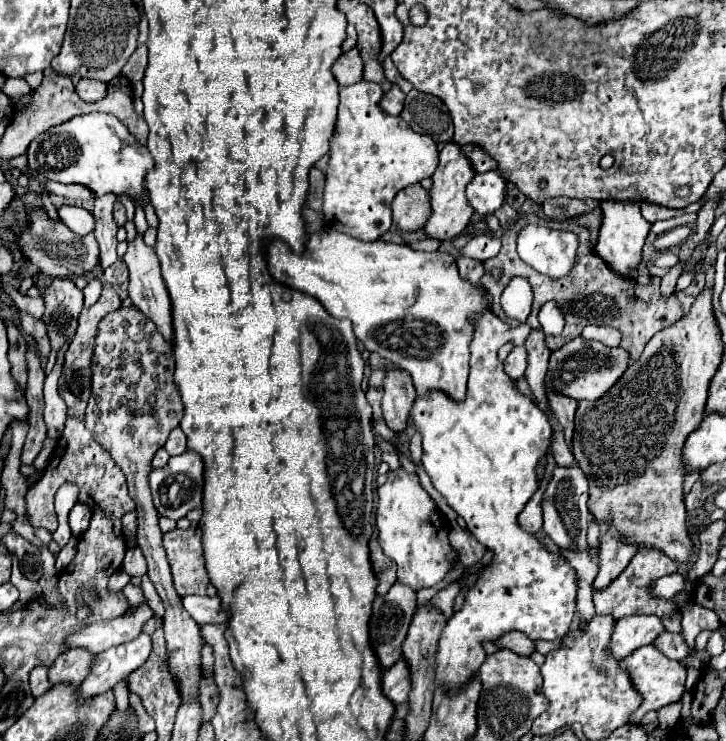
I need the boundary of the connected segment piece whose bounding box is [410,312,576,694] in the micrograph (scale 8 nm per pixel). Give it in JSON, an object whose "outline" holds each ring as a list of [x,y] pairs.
{"outline":[[[494,312],[474,314],[472,316],[474,336],[470,342],[470,380],[468,394],[464,402],[454,402],[446,394],[426,394],[418,396],[410,412],[410,420],[416,426],[416,432],[422,434],[422,466],[430,476],[434,488],[444,496],[448,506],[464,518],[466,528],[476,536],[476,540],[490,552],[494,558],[480,572],[476,582],[466,590],[462,608],[446,622],[434,664],[434,682],[436,688],[442,688],[446,694],[458,694],[466,684],[472,682],[480,670],[486,652],[482,642],[496,642],[504,634],[518,630],[530,640],[556,640],[568,634],[574,610],[576,610],[576,572],[562,560],[558,554],[548,552],[534,534],[528,534],[518,524],[518,514],[524,510],[532,494],[538,490],[536,484],[536,464],[550,448],[552,428],[544,412],[526,396],[522,396],[514,382],[504,374],[502,362],[498,360],[498,348],[506,342],[526,342],[532,328],[528,322],[512,328],[502,322]]]}

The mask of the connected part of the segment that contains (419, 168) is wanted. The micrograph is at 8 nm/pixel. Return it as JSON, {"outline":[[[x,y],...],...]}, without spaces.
{"outline":[[[358,82],[340,90],[340,108],[338,108],[338,122],[332,134],[330,144],[330,160],[326,172],[326,188],[324,188],[324,218],[330,226],[338,228],[340,232],[354,236],[358,240],[378,240],[386,234],[392,226],[390,204],[394,196],[428,176],[434,174],[438,166],[438,148],[436,142],[428,134],[414,132],[402,118],[390,116],[380,108],[380,100],[384,90],[376,82]]]}

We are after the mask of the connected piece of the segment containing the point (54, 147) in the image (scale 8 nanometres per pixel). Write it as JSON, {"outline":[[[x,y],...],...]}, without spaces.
{"outline":[[[84,114],[64,124],[50,128],[32,140],[28,152],[30,170],[38,172],[46,180],[60,184],[82,184],[94,192],[94,198],[104,194],[126,194],[140,206],[144,204],[144,176],[152,170],[152,156],[128,128],[112,114]]]}

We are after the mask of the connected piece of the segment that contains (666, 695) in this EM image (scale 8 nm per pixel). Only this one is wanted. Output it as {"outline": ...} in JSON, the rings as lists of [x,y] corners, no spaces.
{"outline":[[[642,646],[640,650],[634,650],[628,658],[620,662],[620,668],[628,672],[632,686],[636,692],[642,696],[642,704],[638,706],[636,712],[632,712],[632,722],[630,724],[640,724],[642,716],[648,710],[660,710],[662,706],[680,700],[684,692],[684,680],[686,680],[686,666],[682,666],[676,660],[668,660],[664,654],[660,654],[654,646]]]}

